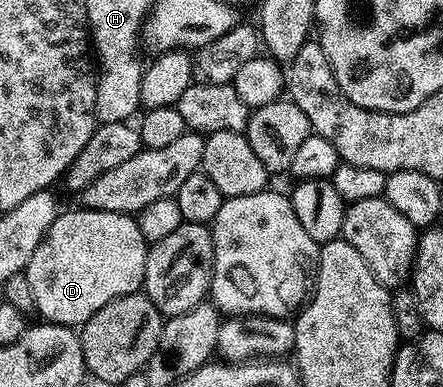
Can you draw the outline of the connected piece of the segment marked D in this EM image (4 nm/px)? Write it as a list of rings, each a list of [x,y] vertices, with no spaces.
[[[79,207],[78,212],[59,211],[56,222],[48,230],[48,234],[36,246],[36,254],[28,262],[25,273],[28,286],[32,286],[32,298],[37,315],[43,321],[67,326],[81,326],[96,314],[108,302],[120,298],[124,294],[132,294],[142,288],[144,282],[144,266],[148,245],[144,234],[140,234],[140,226],[133,215],[125,212],[105,212]]]

